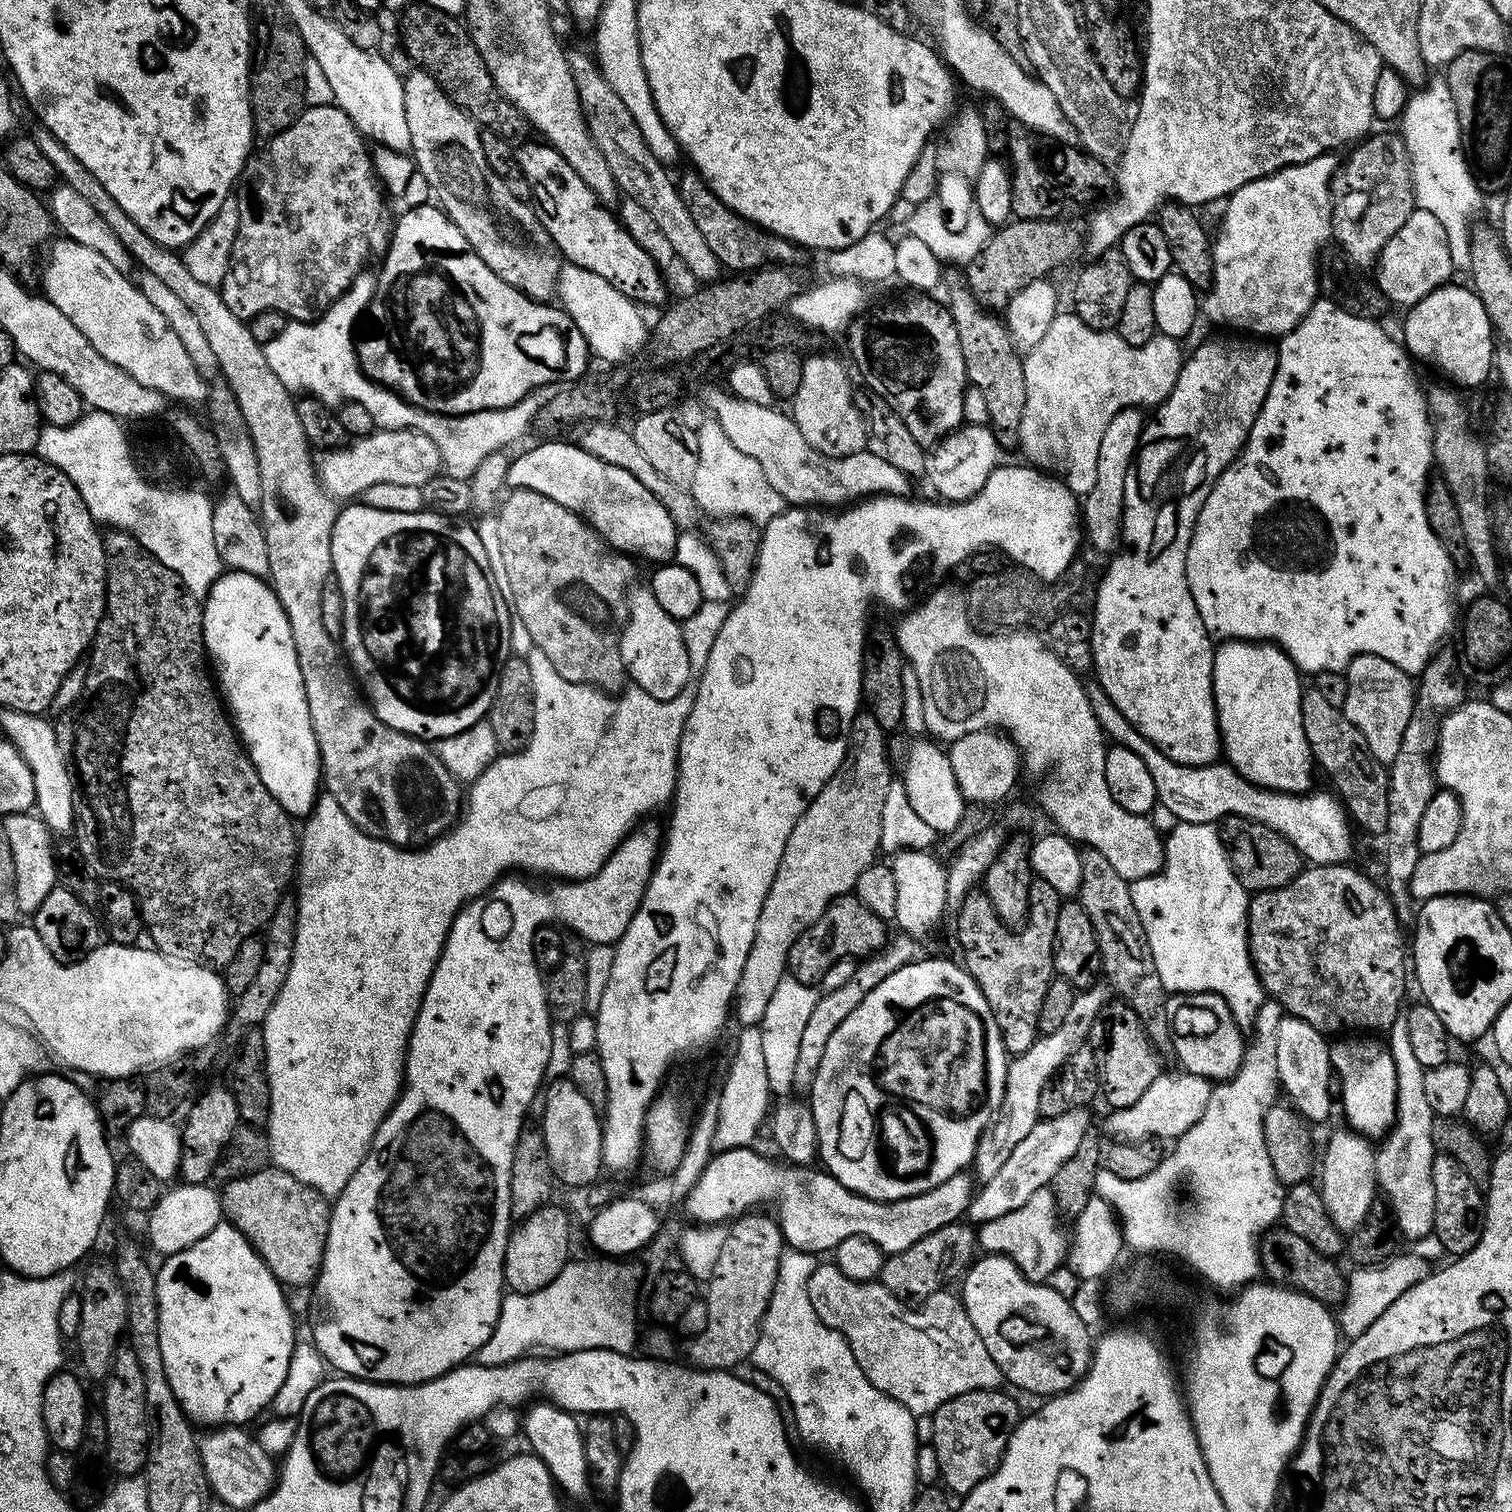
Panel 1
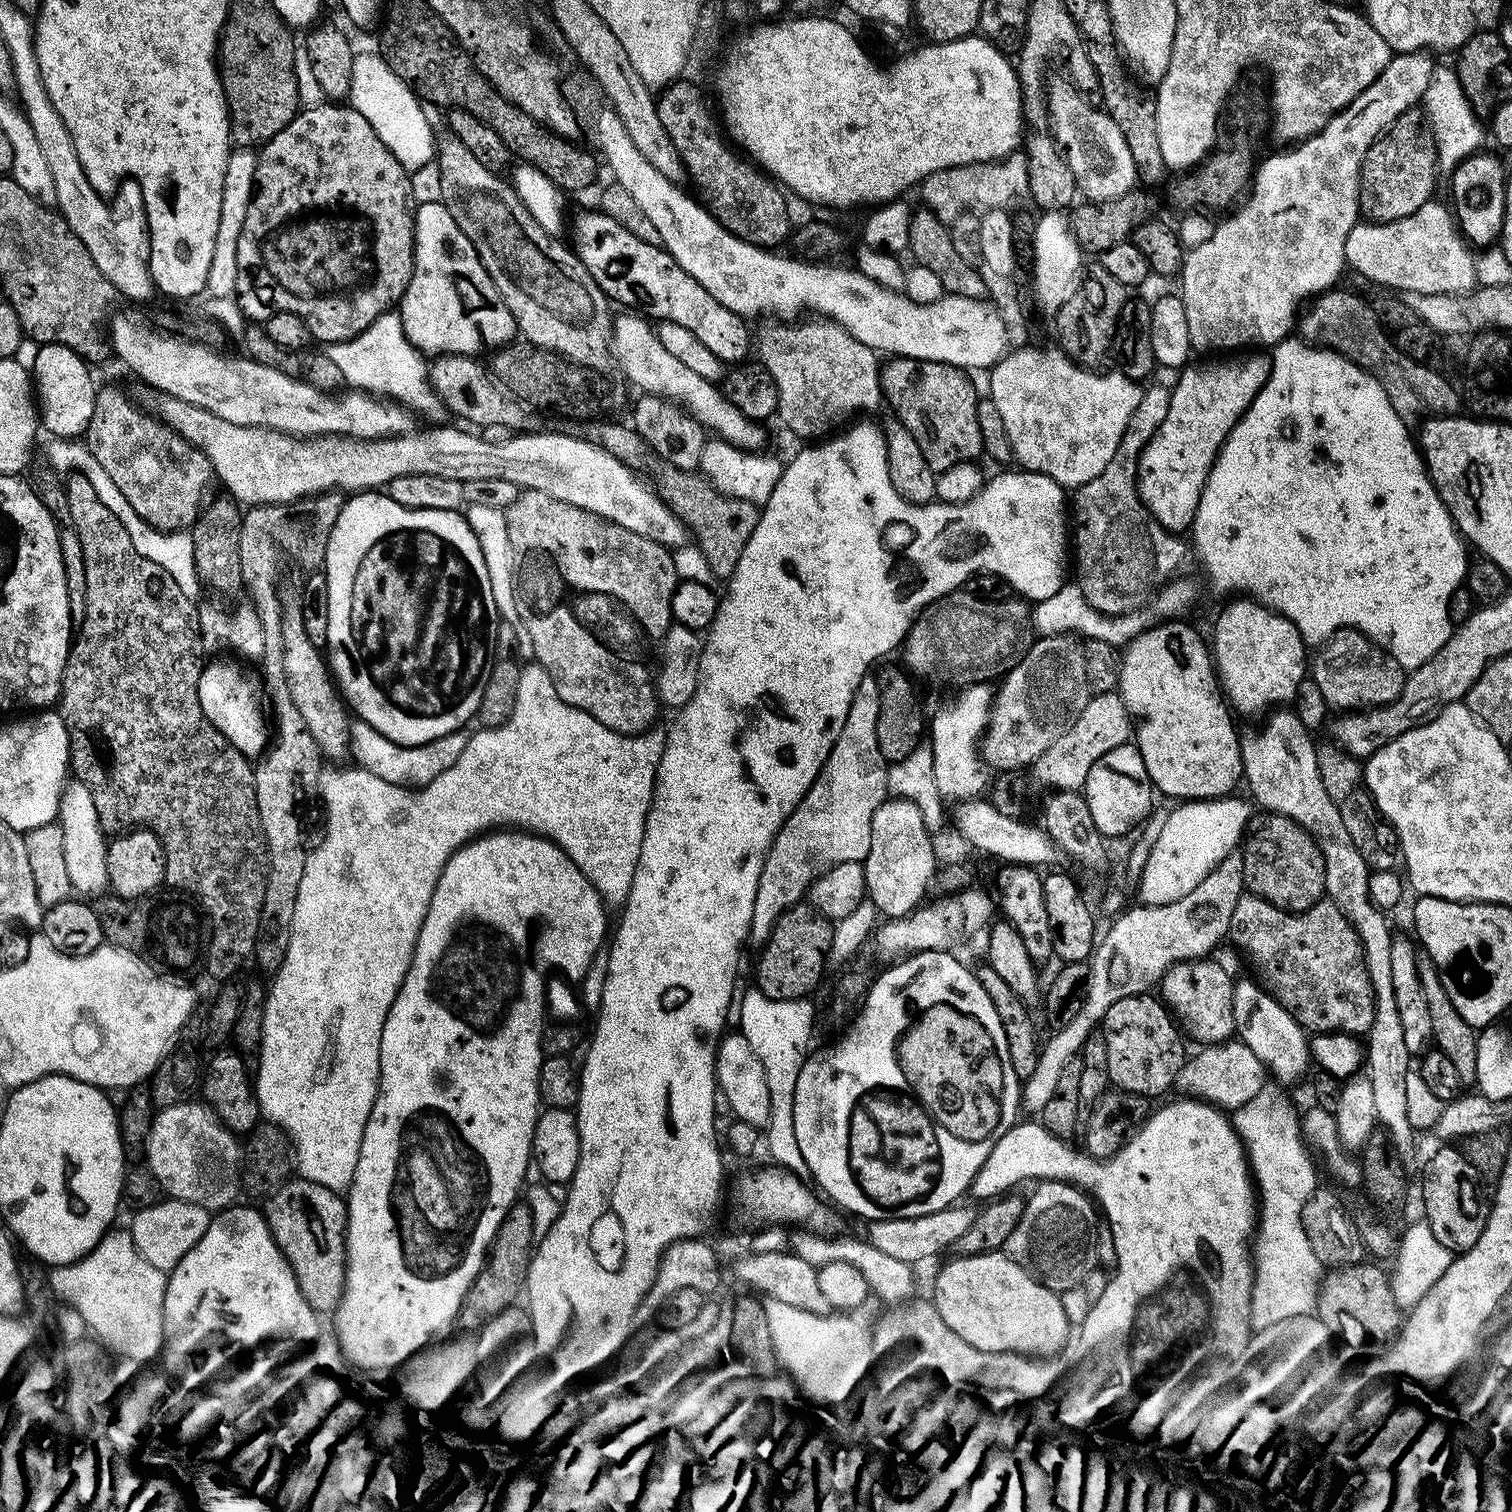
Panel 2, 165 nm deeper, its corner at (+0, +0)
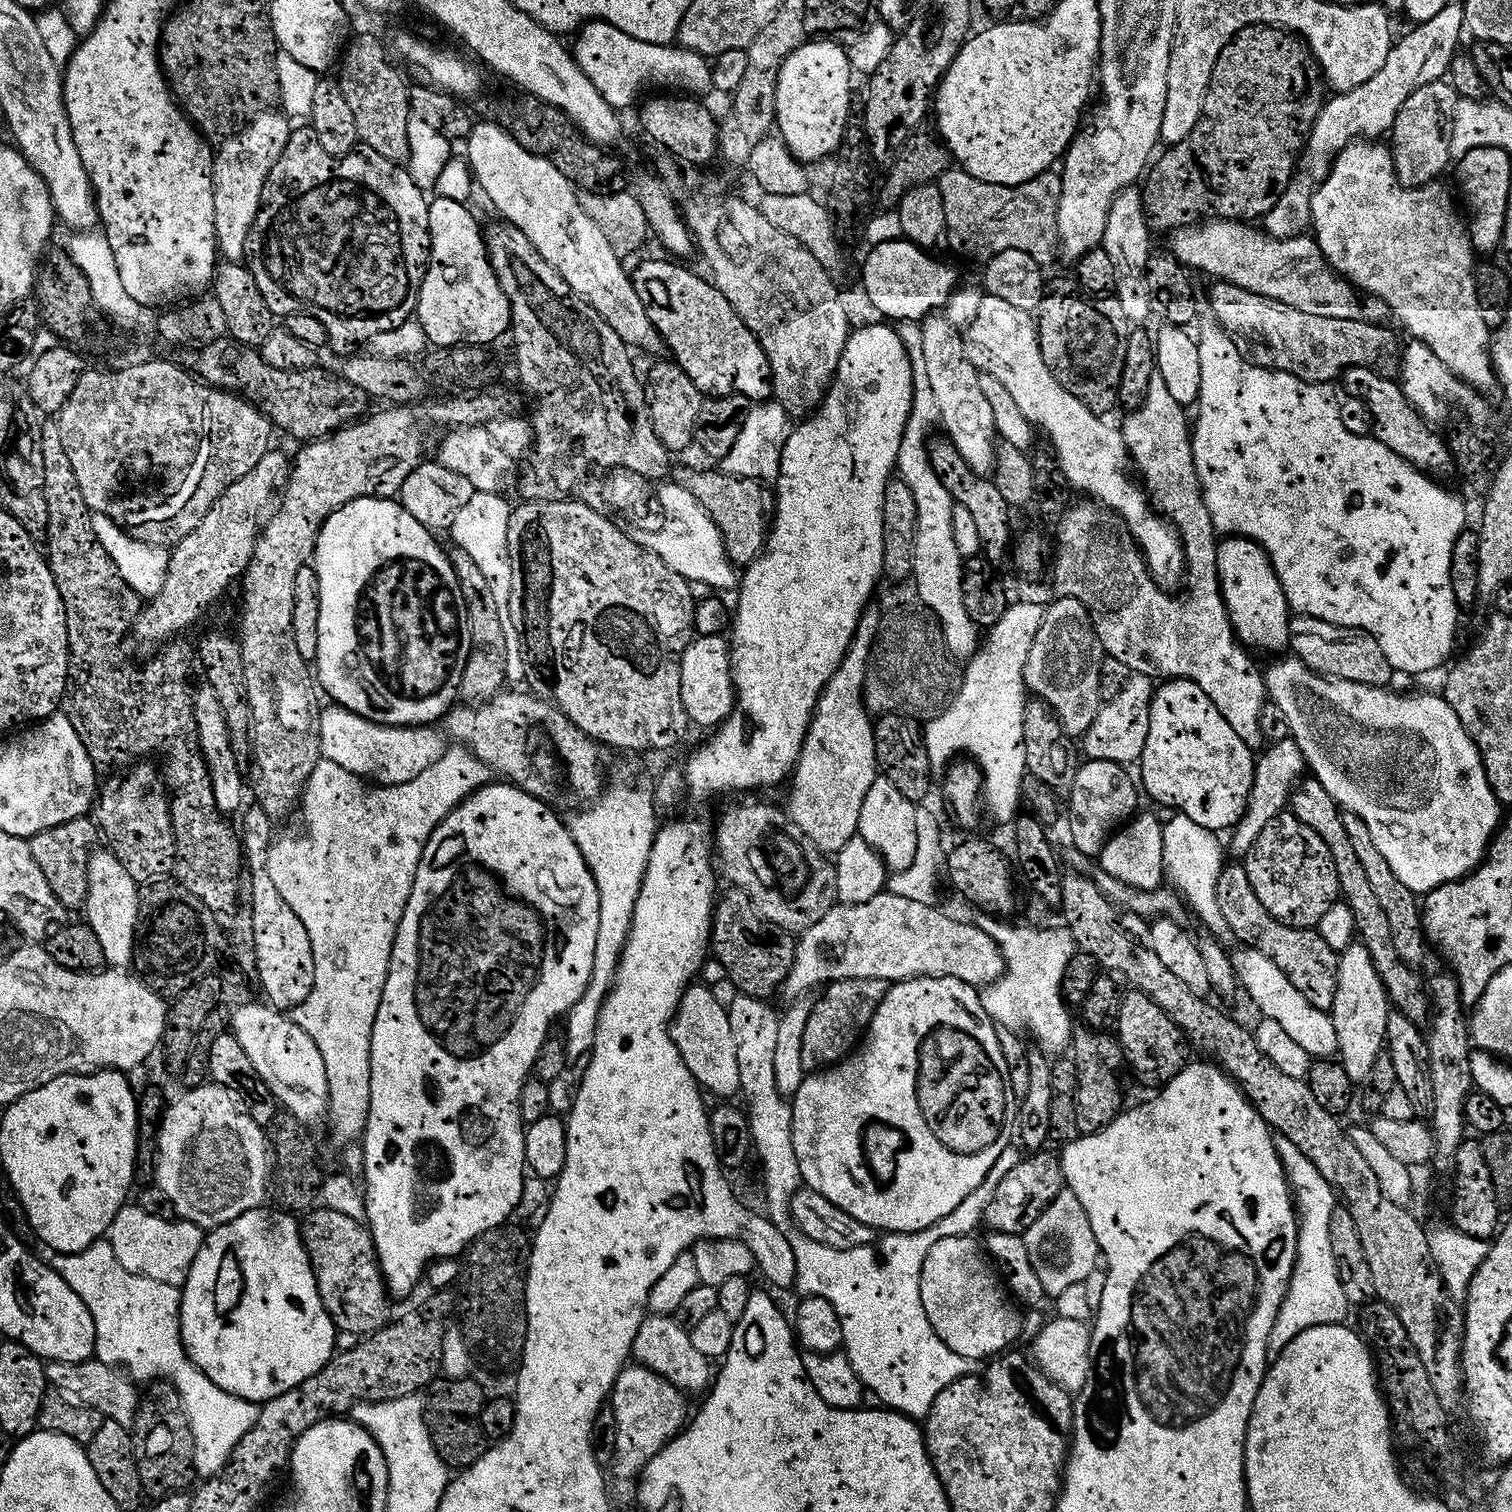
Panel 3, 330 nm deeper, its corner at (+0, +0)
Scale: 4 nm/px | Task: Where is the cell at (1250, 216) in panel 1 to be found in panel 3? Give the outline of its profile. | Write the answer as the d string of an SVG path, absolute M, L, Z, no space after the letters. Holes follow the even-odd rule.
M1450 2L1426 22L1412 26L1404 37L1397 39L1386 54L1386 62L1378 66L1374 78L1366 78L1362 86L1333 95L1321 108L1312 132L1306 138L1303 153L1298 161L1298 171L1293 175L1288 189L1263 217L1262 228L1267 235L1285 240L1288 236L1301 235L1309 227L1312 218L1312 194L1320 181L1332 168L1332 161L1348 144L1361 138L1380 138L1391 129L1394 118L1418 86L1447 77L1452 57L1457 55L1460 35L1465 35L1464 5Z

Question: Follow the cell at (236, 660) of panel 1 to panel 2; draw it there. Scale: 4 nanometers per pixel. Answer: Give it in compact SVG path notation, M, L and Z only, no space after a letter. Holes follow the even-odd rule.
M209 663L202 670L198 678L198 702L202 706L202 714L210 718L210 722L217 730L224 735L225 741L239 755L249 758L256 758L267 749L270 743L270 728L264 725L264 712L260 709L260 696L256 693L254 685L250 684L232 664L212 664Z

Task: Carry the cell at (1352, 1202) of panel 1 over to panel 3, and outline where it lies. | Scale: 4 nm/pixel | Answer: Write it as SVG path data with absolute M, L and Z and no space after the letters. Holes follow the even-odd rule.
M1352 942L1339 953L1336 962L1336 993L1330 1015L1336 1031L1336 1050L1340 1065L1350 1074L1353 1082L1367 1081L1375 1059L1385 1047L1386 1018L1390 1001L1384 984L1372 964L1367 948Z

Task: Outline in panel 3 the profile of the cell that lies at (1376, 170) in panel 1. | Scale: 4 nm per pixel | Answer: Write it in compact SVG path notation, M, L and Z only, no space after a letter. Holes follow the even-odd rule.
M1442 79L1426 82L1426 86L1418 86L1412 91L1410 98L1402 102L1390 129L1392 161L1396 176L1402 184L1407 184L1409 188L1431 184L1443 174L1448 159L1450 164L1454 156L1451 126L1457 101L1454 86L1447 79Z

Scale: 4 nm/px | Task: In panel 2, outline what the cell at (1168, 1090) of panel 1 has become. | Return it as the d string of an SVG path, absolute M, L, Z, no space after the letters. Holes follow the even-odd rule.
M1239 1038L1225 1040L1223 1044L1204 1046L1187 1057L1175 1082L1181 1093L1215 1104L1221 1110L1235 1110L1250 1102L1266 1087L1266 1069L1258 1055Z

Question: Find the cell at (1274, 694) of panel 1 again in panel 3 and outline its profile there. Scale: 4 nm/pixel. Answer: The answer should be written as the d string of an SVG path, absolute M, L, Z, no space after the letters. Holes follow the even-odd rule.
M1247 536L1221 539L1216 546L1216 579L1220 581L1220 595L1224 598L1232 631L1241 645L1248 650L1269 648L1272 652L1283 653L1290 644L1290 609L1282 582L1278 582L1278 574L1263 546Z

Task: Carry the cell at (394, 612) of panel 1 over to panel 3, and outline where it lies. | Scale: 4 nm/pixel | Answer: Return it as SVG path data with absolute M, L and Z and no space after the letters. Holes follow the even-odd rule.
M367 496L351 500L346 506L334 510L324 519L322 530L316 539L314 567L318 574L320 605L318 606L318 650L314 661L314 676L329 701L335 702L348 712L372 720L375 724L393 726L425 726L431 720L439 721L457 703L460 695L462 674L466 668L472 647L472 625L470 623L470 604L460 586L456 565L452 557L435 540L433 529L422 526L414 514L410 514L395 499Z

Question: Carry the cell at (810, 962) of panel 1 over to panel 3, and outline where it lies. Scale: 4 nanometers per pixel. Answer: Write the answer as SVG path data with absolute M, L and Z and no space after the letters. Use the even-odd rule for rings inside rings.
M735 886L727 889L729 892L719 897L714 905L714 919L712 935L710 937L710 952L718 963L724 967L726 975L732 979L732 984L745 996L771 997L771 992L781 987L787 978L792 963L795 960L797 937L782 926L766 919L761 912L752 905L748 895Z

